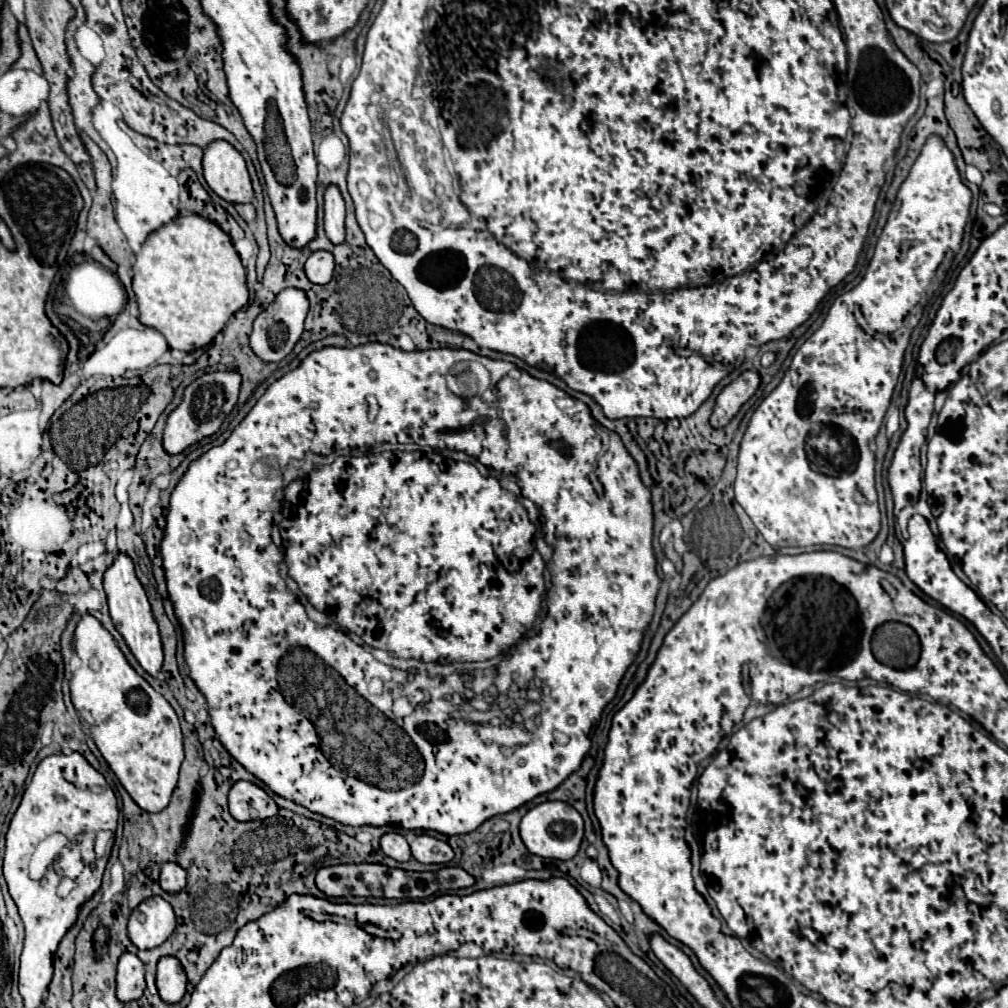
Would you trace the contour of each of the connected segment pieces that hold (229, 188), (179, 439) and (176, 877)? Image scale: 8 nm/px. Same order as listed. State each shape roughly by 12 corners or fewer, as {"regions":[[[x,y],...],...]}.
{"regions":[[[225,140],[203,150],[209,188],[231,204],[255,200],[245,160]],[[237,368],[207,372],[169,414],[169,454],[215,434],[233,410]],[[177,862],[161,866],[161,888],[177,894],[185,888],[185,870]]]}

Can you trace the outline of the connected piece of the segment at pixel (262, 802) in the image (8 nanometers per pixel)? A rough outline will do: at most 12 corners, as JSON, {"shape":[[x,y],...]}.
{"shape":[[251,782],[229,790],[229,812],[239,822],[277,814],[273,798]]}

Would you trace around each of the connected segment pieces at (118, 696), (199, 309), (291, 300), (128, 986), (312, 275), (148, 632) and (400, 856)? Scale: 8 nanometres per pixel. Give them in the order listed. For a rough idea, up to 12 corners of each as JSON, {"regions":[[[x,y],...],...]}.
{"regions":[[[95,616],[73,632],[69,688],[145,812],[183,762],[175,710]],[[197,214],[147,236],[141,324],[183,352],[249,300],[231,238]],[[299,288],[281,290],[255,318],[251,350],[283,360],[309,310]],[[121,954],[117,998],[139,1000],[145,966],[135,954]],[[313,252],[305,262],[313,284],[327,284],[333,276],[333,254]],[[119,552],[103,588],[115,628],[157,676],[163,646],[135,564]],[[383,834],[381,850],[397,862],[411,858],[401,834]]]}

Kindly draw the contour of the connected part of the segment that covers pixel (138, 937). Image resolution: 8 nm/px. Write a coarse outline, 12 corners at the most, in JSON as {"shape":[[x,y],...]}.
{"shape":[[161,896],[143,900],[129,916],[139,950],[163,944],[175,912]]}

